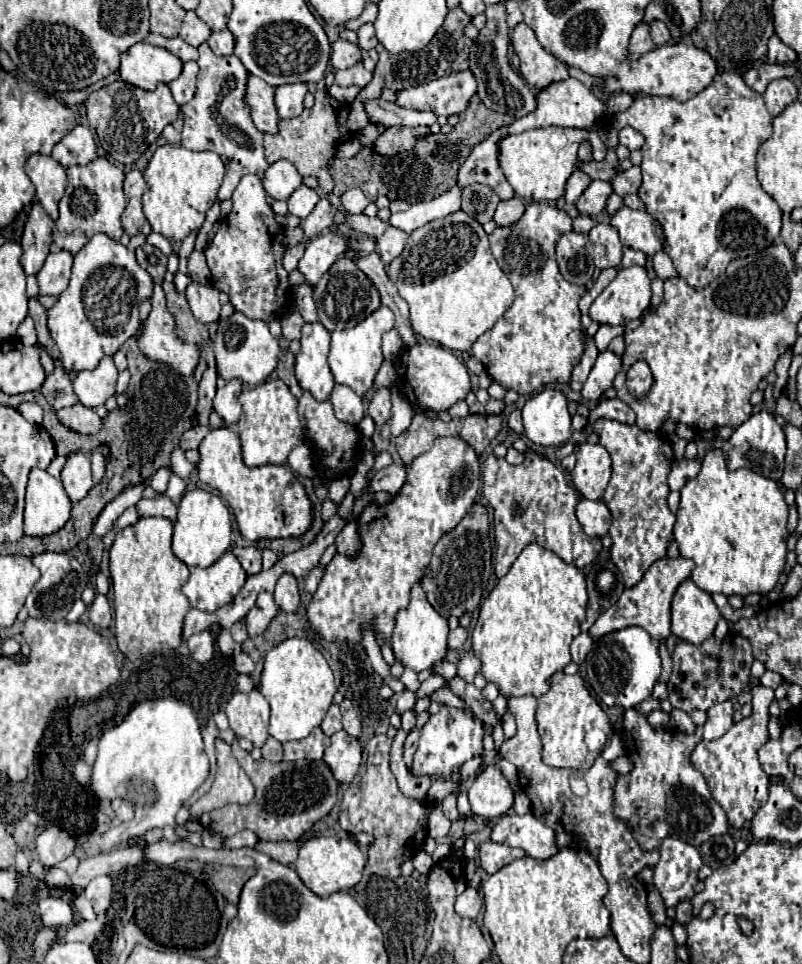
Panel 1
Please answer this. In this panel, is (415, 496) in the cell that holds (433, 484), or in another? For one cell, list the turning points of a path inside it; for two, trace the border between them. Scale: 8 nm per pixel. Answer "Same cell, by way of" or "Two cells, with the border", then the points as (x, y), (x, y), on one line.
Same cell, by way of (417, 498)

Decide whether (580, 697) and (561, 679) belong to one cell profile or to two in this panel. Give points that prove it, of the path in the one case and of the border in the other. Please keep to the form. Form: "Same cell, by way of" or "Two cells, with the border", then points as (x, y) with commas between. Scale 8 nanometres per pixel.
Same cell, by way of (573, 687)

